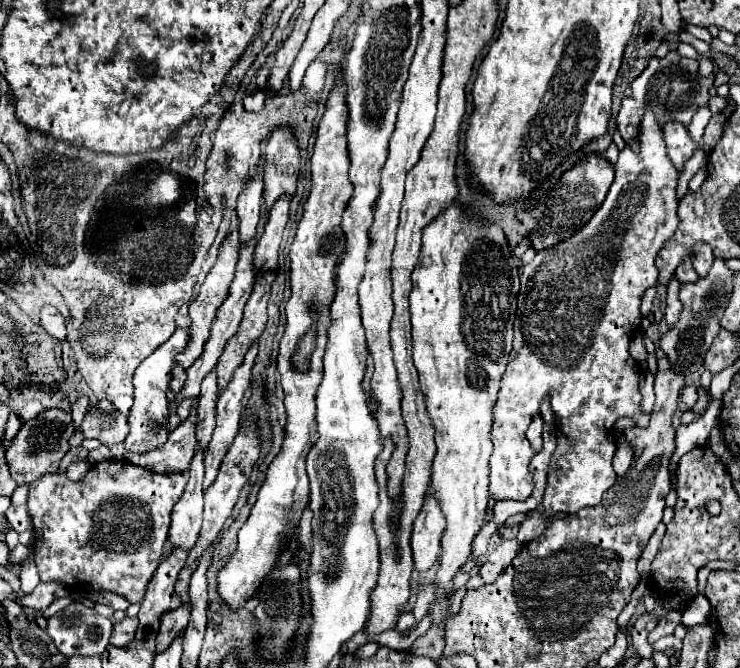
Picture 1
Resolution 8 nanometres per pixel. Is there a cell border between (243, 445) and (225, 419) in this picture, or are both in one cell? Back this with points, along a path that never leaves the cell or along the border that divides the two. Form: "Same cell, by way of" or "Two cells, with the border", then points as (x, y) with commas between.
Two cells, with the border (204, 492), (216, 481), (222, 460), (230, 449), (231, 443), (236, 439), (242, 422)

